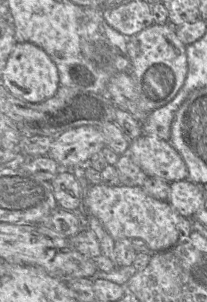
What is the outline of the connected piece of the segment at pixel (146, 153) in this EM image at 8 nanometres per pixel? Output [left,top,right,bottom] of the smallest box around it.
[128,135,187,182]

